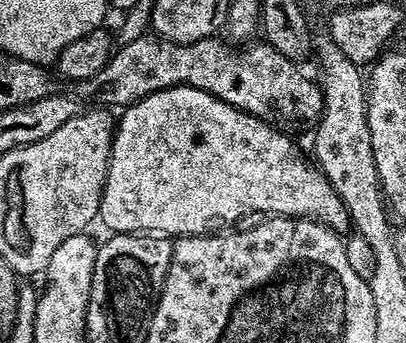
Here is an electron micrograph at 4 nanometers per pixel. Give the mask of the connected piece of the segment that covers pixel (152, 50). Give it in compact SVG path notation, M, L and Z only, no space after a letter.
M148 33L143 38L132 41L124 46L115 48L112 59L94 77L86 81L78 81L74 84L74 95L77 100L93 99L93 104L107 105L109 108L123 109L131 104L145 99L147 95L153 95L159 91L165 91L171 87L193 87L202 89L230 105L234 105L240 111L250 113L262 121L266 121L272 127L285 133L297 133L315 128L324 114L324 93L319 86L316 87L299 71L297 64L291 59L282 57L278 49L274 49L267 41L259 41L253 47L244 45L241 51L235 51L227 47L220 37L211 39L199 39L193 43L171 43L169 39L161 39L155 34Z

